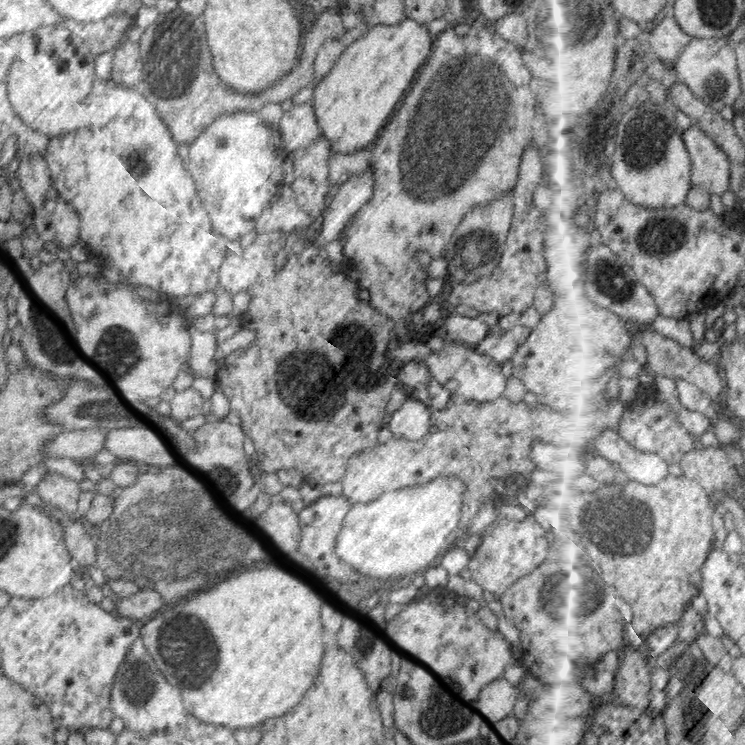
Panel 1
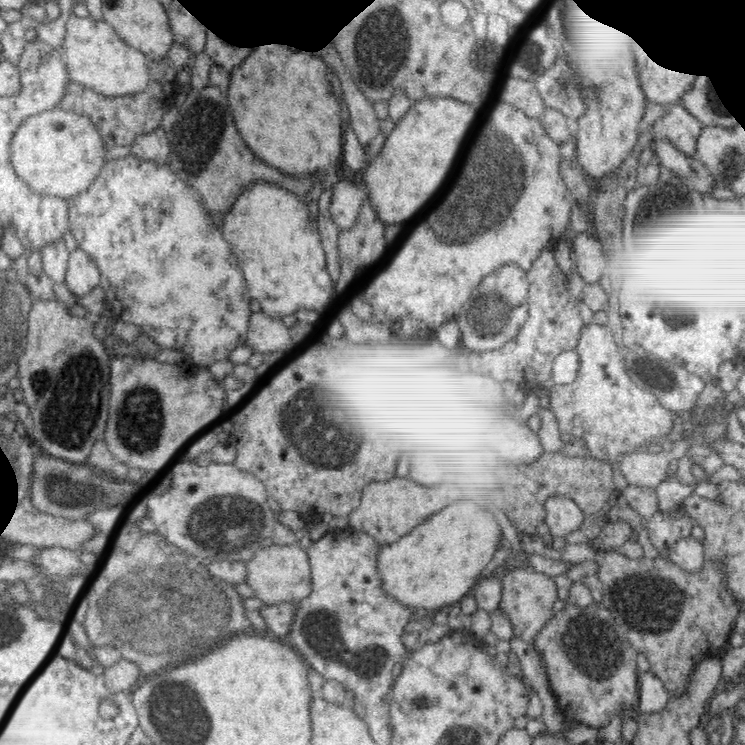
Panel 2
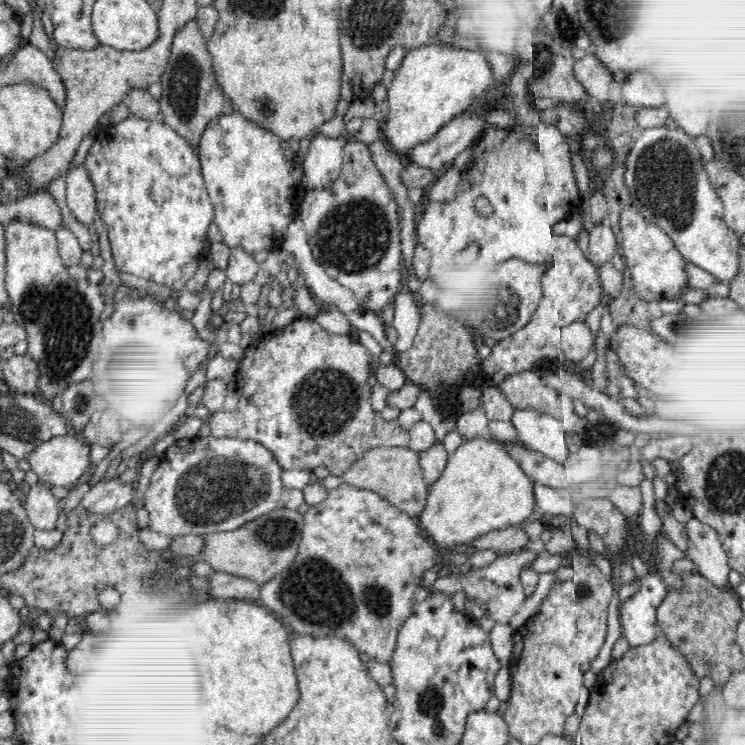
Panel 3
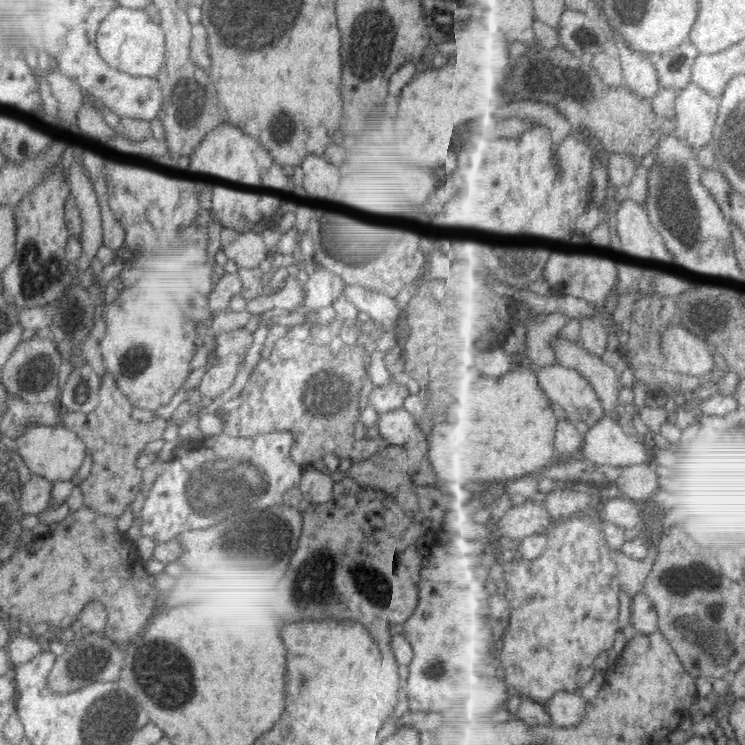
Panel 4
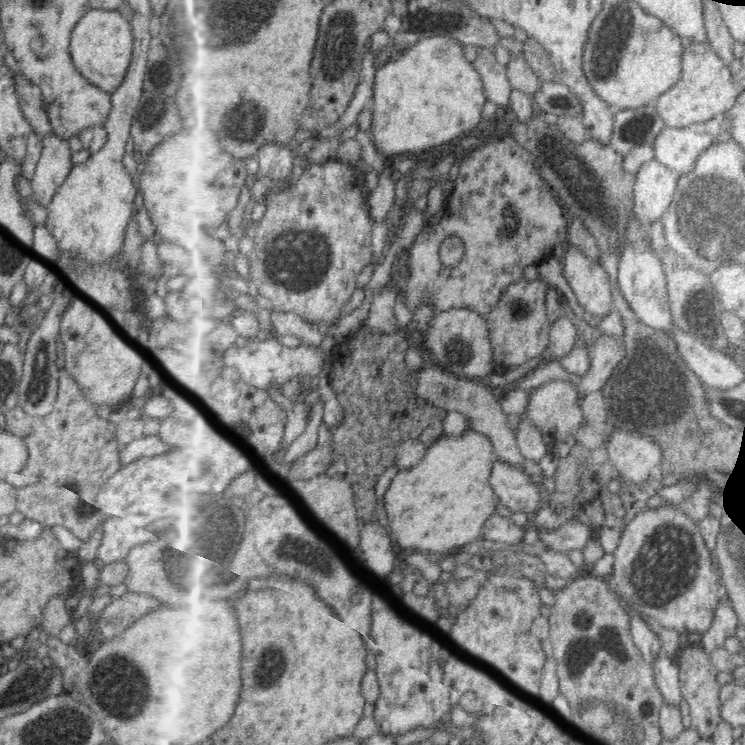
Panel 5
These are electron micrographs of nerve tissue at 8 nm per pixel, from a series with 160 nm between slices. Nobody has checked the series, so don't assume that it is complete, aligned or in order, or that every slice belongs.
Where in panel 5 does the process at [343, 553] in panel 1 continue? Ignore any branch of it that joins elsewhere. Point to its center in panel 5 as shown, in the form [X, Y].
[442, 504]

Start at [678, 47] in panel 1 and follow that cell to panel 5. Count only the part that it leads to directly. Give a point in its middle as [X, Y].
[655, 187]

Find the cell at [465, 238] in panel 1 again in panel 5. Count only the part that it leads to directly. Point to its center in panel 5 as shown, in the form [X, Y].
[460, 339]

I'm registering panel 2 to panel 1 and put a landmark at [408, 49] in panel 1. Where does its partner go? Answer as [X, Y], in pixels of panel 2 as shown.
[443, 138]

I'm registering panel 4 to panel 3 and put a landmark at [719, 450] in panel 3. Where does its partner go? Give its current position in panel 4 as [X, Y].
[726, 427]

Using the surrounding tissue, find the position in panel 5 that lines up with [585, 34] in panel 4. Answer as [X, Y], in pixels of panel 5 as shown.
[543, 90]

